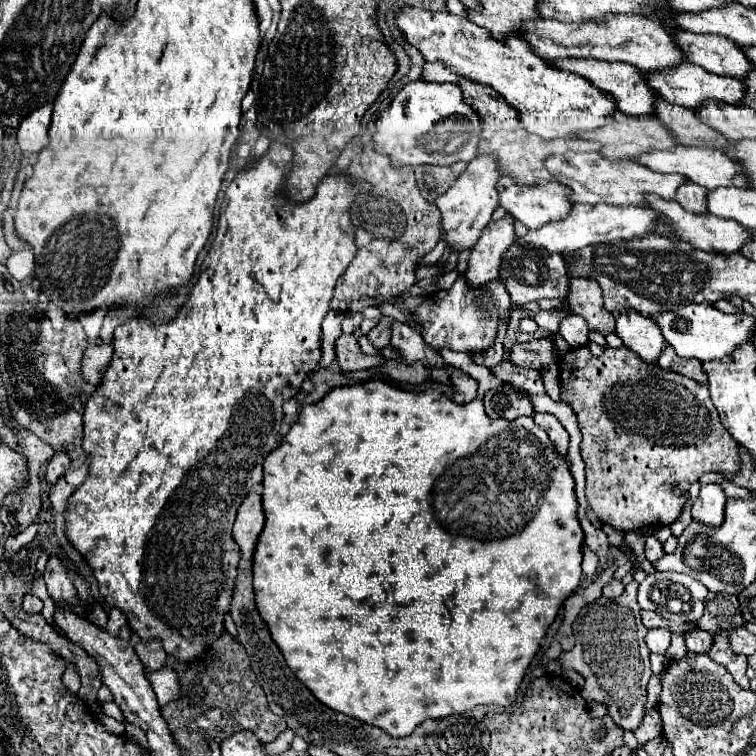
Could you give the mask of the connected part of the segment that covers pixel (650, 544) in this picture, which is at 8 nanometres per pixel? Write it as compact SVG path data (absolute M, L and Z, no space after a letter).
M649 535L647 541L645 541L645 557L651 563L663 557L663 545L661 545L661 541L655 535Z

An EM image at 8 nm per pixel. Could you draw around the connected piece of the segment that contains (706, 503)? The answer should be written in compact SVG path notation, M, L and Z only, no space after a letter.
M715 483L703 485L697 501L693 503L693 519L699 519L701 523L707 523L707 525L723 523L725 501L727 501L727 495L721 485L715 485Z

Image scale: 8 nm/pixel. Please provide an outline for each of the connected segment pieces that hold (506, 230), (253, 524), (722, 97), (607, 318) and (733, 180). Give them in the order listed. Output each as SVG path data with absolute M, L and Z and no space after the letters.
M507 215L499 221L489 223L481 231L477 245L471 251L467 271L463 273L469 287L483 287L489 281L497 279L501 257L517 237L513 223L515 219Z
M251 491L247 499L243 499L233 525L233 539L239 545L241 557L245 561L251 561L253 557L255 543L263 529L263 523L265 523L265 515L261 509L261 495L257 491Z
M687 61L671 67L671 69L653 71L653 73L645 73L645 75L647 75L647 85L661 99L665 99L667 103L673 103L673 105L687 107L687 109L699 109L703 105L703 101L707 101L707 99L715 99L715 101L723 101L723 103L731 103L731 105L743 103L743 83L739 79L703 71L703 67L687 63Z
M569 277L569 293L567 293L565 301L569 303L569 307L575 315L581 315L589 323L589 329L595 329L603 335L615 331L615 317L603 307L601 287L595 279L591 279L591 277Z
M675 145L673 149L651 149L647 153L641 153L633 159L639 165L649 167L657 173L679 173L685 175L689 181L695 181L697 185L705 189L717 189L717 187L749 187L747 179L743 175L743 169L733 163L733 159L725 159L725 155L719 149L709 147L687 147L687 145Z

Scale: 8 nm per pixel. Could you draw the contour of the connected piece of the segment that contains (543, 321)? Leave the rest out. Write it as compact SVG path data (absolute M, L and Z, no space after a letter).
M540 310L537 313L528 313L528 317L531 317L541 329L547 329L551 333L551 331L559 329L559 323L563 317L567 317L567 313L571 313L571 311Z

